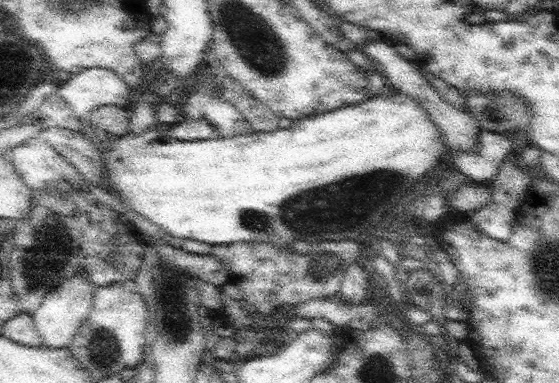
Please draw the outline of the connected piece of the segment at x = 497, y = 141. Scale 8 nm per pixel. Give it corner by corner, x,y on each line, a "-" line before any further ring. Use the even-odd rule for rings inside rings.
481,130
477,135
476,149
450,151
452,161
471,181
489,183
497,176
501,163
507,159
509,152
517,150
521,145
520,137

